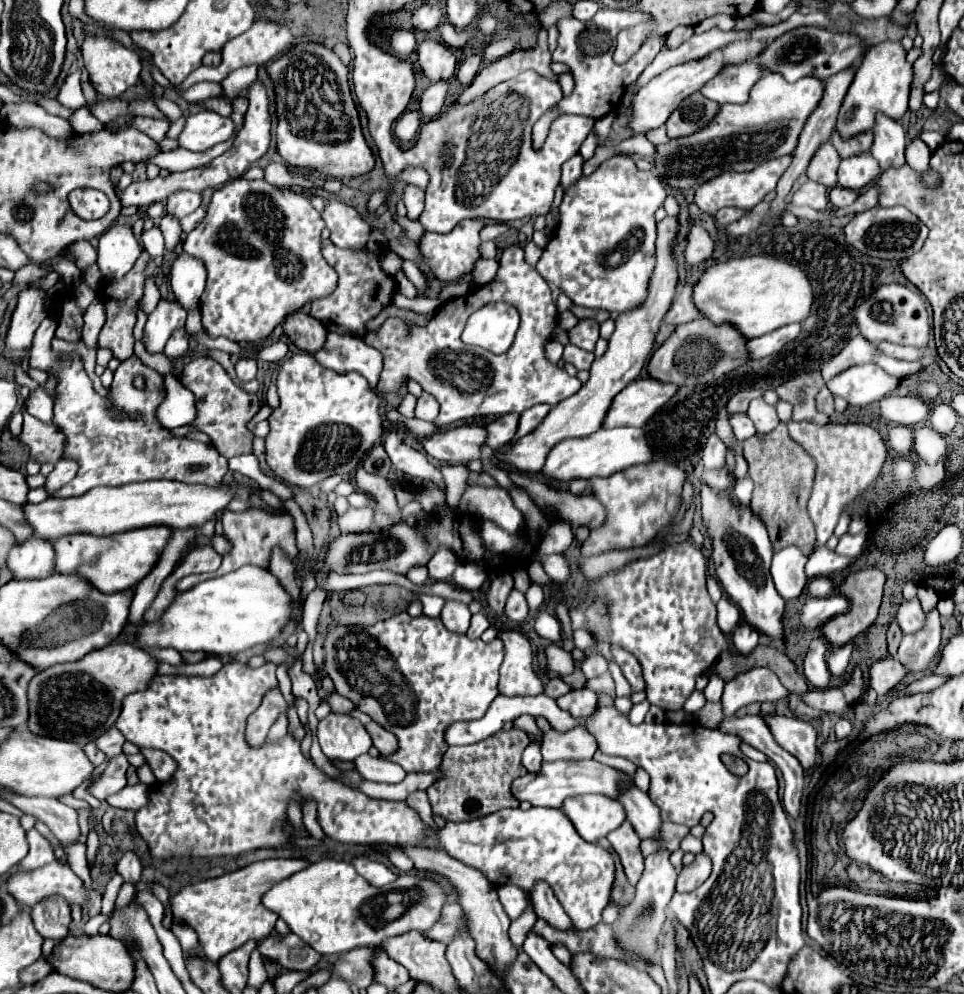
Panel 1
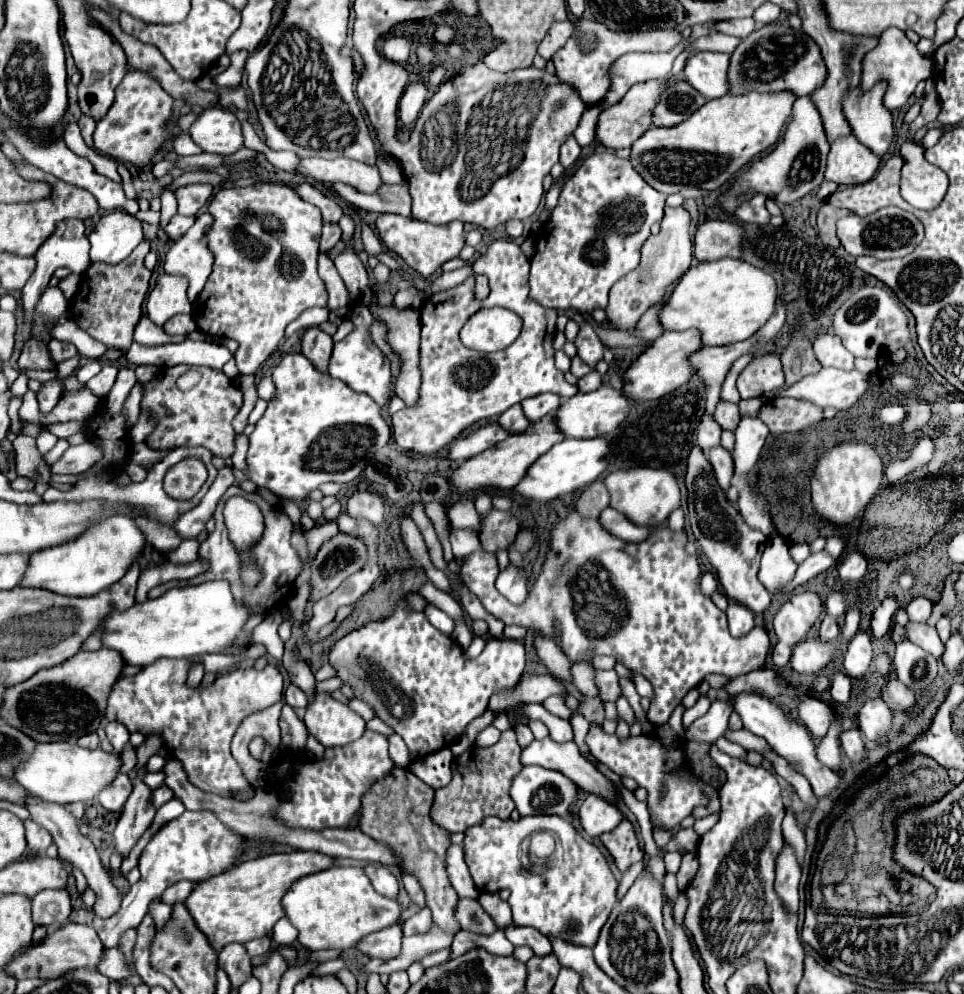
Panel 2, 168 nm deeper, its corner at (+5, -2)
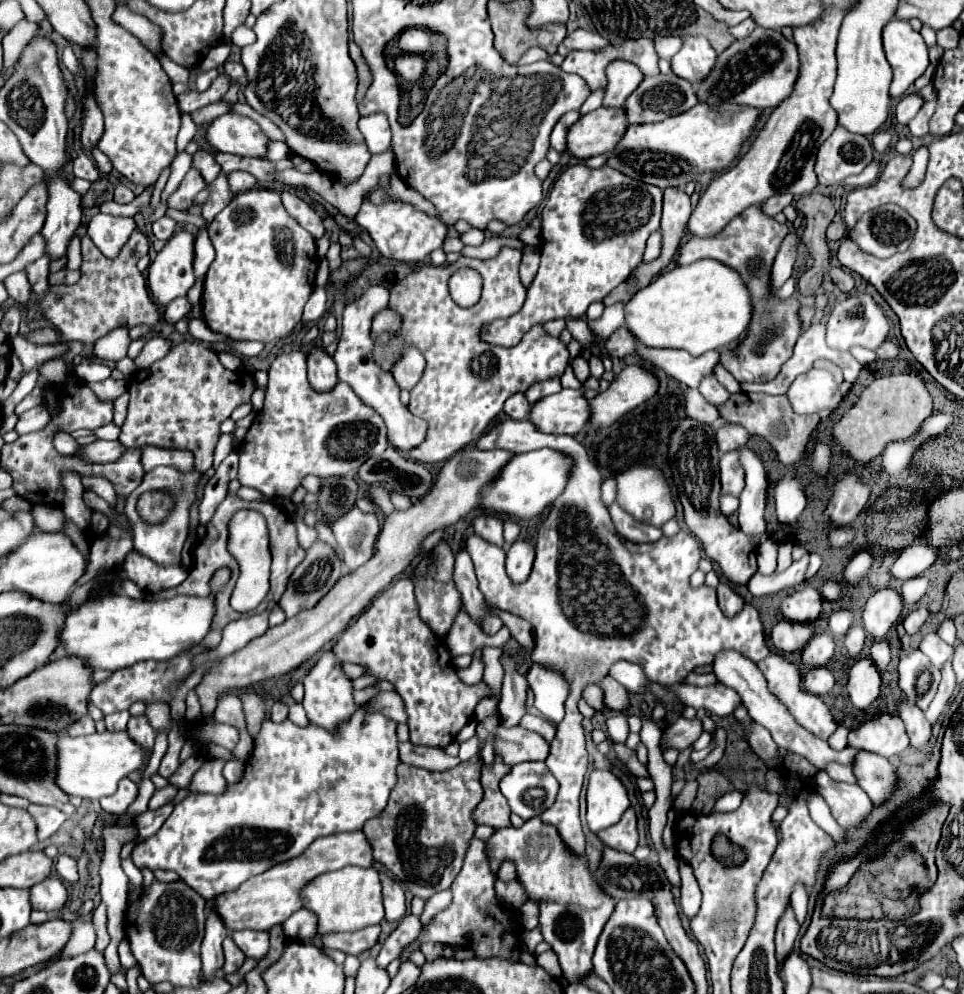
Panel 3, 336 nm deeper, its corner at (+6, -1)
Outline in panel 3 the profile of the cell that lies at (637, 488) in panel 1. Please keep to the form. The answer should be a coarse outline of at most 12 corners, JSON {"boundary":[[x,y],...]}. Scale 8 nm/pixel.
{"boundary":[[657,467],[615,477],[617,503],[635,519],[663,527],[675,501]]}

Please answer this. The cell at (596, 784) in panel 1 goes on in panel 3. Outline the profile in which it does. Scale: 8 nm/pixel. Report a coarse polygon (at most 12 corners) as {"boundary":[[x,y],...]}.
{"boundary":[[545,763],[513,765],[501,779],[523,821],[547,811],[559,783]]}

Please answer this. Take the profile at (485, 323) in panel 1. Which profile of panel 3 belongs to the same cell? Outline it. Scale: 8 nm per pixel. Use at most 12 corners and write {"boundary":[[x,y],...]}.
{"boundary":[[567,167],[523,309],[481,341],[579,319],[643,261],[661,189]]}

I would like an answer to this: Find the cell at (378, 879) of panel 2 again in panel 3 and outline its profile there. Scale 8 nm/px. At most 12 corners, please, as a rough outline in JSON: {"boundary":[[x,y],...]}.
{"boundary":[[379,875],[383,885],[385,919],[405,915],[405,893],[389,875]]}

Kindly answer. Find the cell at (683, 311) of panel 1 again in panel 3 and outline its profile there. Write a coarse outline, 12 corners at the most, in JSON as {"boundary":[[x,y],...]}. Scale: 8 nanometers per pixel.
{"boundary":[[627,327],[617,329],[605,343],[611,357],[625,357],[637,347]]}

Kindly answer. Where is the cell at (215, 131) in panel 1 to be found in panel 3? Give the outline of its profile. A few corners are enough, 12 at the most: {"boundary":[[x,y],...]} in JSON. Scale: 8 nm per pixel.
{"boundary":[[237,113],[213,119],[205,139],[217,151],[263,157],[269,141]]}

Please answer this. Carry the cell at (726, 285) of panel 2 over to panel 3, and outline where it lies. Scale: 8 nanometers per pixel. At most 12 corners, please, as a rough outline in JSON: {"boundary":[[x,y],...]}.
{"boundary":[[713,259],[661,273],[625,305],[647,347],[703,355],[747,333],[753,299]]}

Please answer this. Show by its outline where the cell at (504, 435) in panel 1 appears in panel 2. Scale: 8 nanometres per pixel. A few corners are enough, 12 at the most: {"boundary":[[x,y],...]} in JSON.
{"boundary":[[520,404],[500,416],[504,430],[520,434],[530,426]]}

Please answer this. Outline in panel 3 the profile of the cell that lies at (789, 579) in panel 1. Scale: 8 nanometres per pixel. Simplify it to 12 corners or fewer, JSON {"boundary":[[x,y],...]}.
{"boundary":[[763,541],[757,547],[761,575],[777,569],[777,543]]}

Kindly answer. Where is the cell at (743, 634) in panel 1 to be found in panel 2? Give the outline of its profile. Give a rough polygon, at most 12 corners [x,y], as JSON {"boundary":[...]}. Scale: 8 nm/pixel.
{"boundary":[[736,600],[726,616],[732,636],[744,636],[754,626],[754,614]]}

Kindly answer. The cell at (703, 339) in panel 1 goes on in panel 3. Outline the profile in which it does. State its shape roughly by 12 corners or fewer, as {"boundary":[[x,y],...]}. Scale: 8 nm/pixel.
{"boundary":[[627,365],[591,399],[593,425],[609,427],[649,401],[657,375]]}

